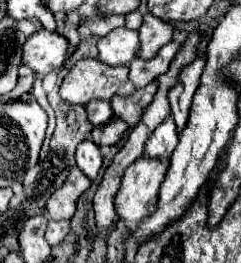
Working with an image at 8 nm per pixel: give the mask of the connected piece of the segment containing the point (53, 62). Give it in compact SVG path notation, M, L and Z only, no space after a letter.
M40 29L26 39L22 51L22 65L30 67L38 75L46 75L54 69L62 69L68 53L68 43L58 33Z

